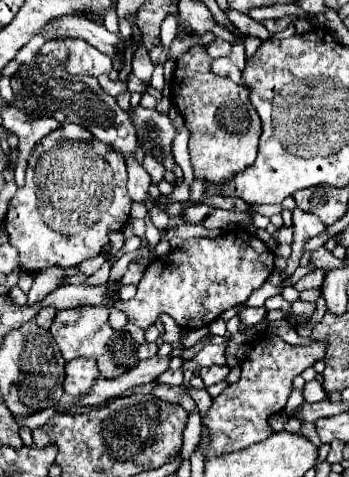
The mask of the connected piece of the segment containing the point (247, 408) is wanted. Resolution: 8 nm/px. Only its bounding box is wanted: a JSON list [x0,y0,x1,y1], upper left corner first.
[204,337,326,457]

